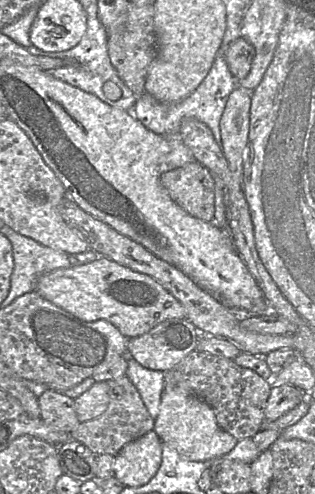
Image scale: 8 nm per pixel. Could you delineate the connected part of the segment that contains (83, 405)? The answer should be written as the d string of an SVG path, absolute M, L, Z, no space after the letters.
M95 382L87 391L74 399L74 407L80 423L100 417L106 411L108 404L107 382Z

